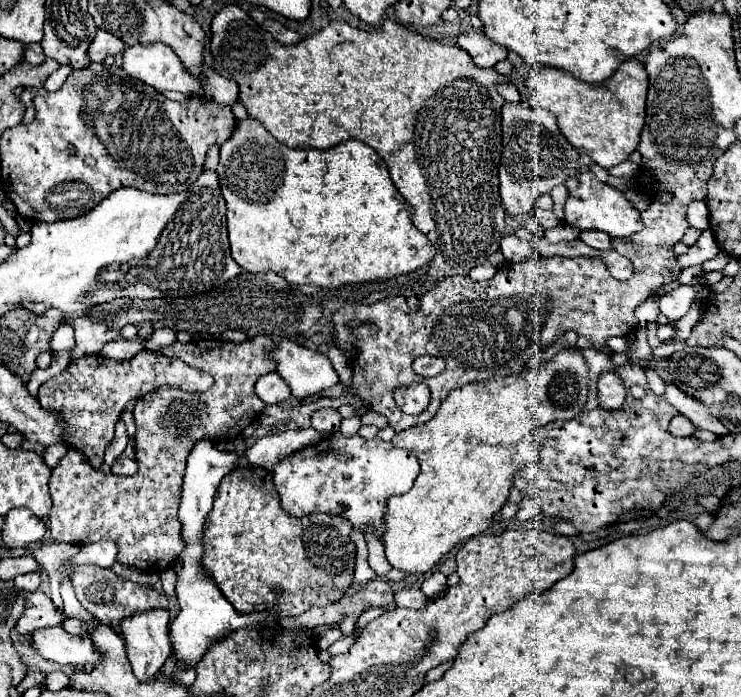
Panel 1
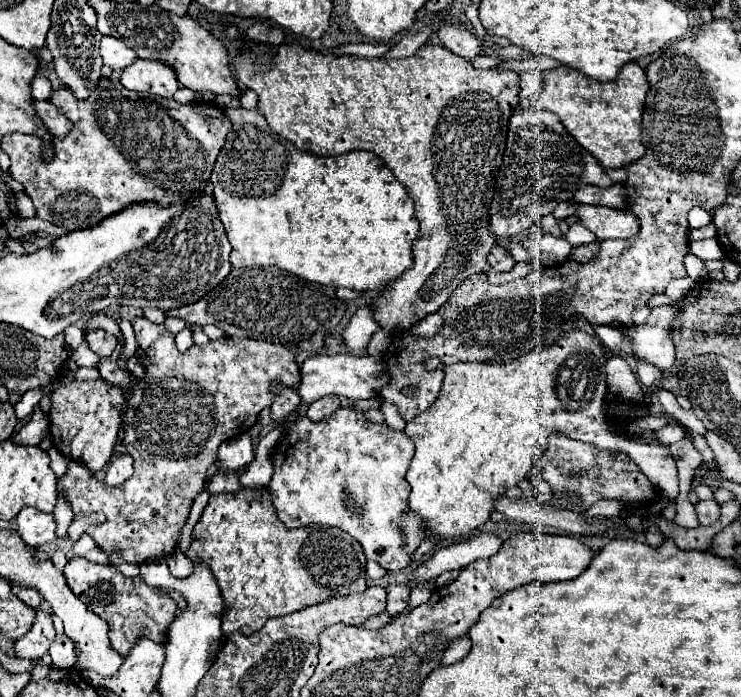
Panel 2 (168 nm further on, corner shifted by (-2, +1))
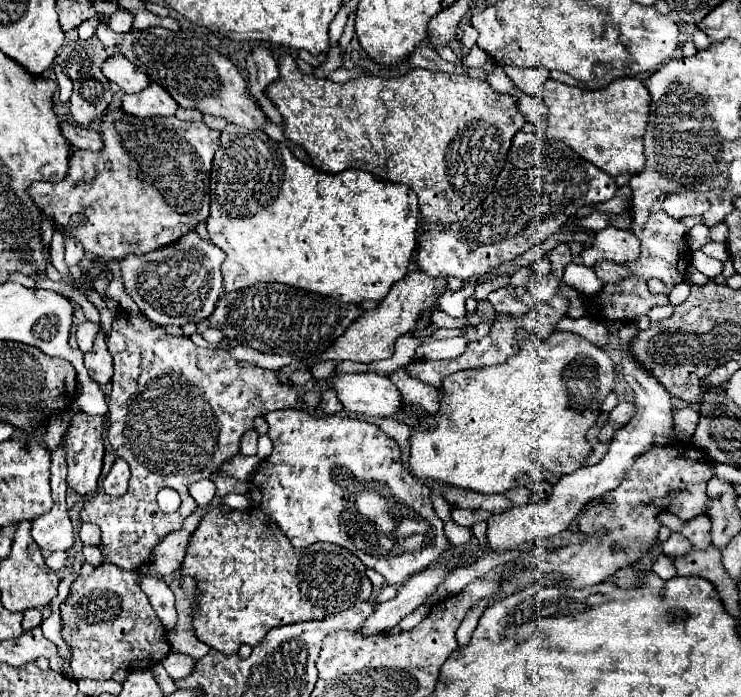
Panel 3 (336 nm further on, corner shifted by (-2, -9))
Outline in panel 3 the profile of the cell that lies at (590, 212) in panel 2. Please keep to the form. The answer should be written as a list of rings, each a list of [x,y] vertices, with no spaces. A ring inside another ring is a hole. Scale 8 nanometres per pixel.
[[[604,228],[600,230],[592,244],[584,248],[582,258],[586,266],[596,266],[602,260],[610,260],[616,264],[634,262],[640,256],[640,240],[630,230],[618,230],[618,228]]]

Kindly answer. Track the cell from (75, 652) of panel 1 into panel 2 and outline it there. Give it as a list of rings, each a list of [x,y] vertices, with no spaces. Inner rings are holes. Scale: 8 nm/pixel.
[[[38,610],[36,624],[30,628],[28,634],[24,634],[20,640],[16,640],[14,652],[18,658],[28,658],[28,660],[38,660],[44,654],[48,654],[50,644],[56,640],[56,630],[52,626],[50,614],[44,610]]]

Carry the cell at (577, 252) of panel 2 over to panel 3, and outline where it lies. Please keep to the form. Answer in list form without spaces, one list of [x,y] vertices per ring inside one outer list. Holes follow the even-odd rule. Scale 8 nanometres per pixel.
[[[602,262],[602,264],[596,264],[596,266],[594,266],[594,272],[596,272],[596,276],[598,276],[604,284],[614,284],[614,282],[630,276],[628,268],[618,266],[618,264],[604,264],[604,262]]]

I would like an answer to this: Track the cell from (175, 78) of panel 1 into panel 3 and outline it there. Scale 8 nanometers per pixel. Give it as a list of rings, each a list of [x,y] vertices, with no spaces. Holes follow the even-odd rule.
[[[152,84],[146,88],[146,92],[138,94],[124,94],[122,98],[122,110],[130,116],[172,116],[178,110],[178,104],[174,104],[172,96],[158,84]]]

